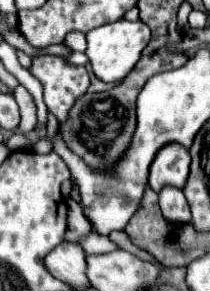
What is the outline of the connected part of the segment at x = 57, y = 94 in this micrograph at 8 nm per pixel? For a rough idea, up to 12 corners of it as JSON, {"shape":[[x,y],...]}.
{"shape":[[44,65],[28,71],[42,83],[44,103],[60,125],[90,87],[84,67]]}

